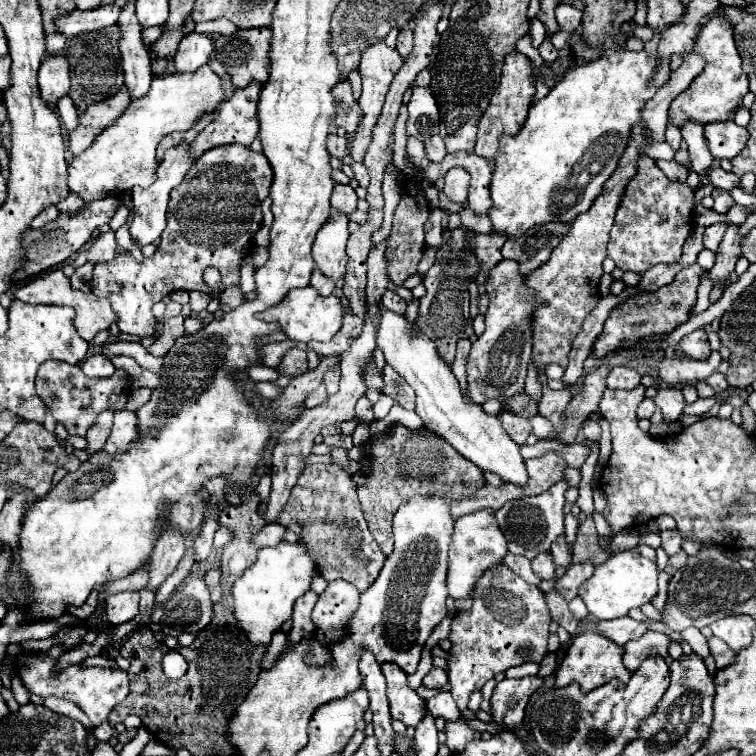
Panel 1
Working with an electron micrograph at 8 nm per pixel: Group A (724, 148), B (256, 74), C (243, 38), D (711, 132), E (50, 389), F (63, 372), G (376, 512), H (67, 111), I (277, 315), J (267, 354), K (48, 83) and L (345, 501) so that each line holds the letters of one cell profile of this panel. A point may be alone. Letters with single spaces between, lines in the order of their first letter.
A D
B C
E F
G
H
I
J
K
L

